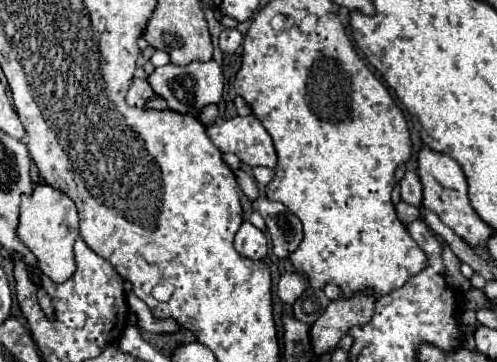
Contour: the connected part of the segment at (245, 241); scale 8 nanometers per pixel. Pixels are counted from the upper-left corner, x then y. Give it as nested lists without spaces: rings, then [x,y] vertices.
[[[244,221],[234,237],[234,247],[244,257],[262,259],[268,251],[268,239],[260,229],[256,229],[252,223]]]

